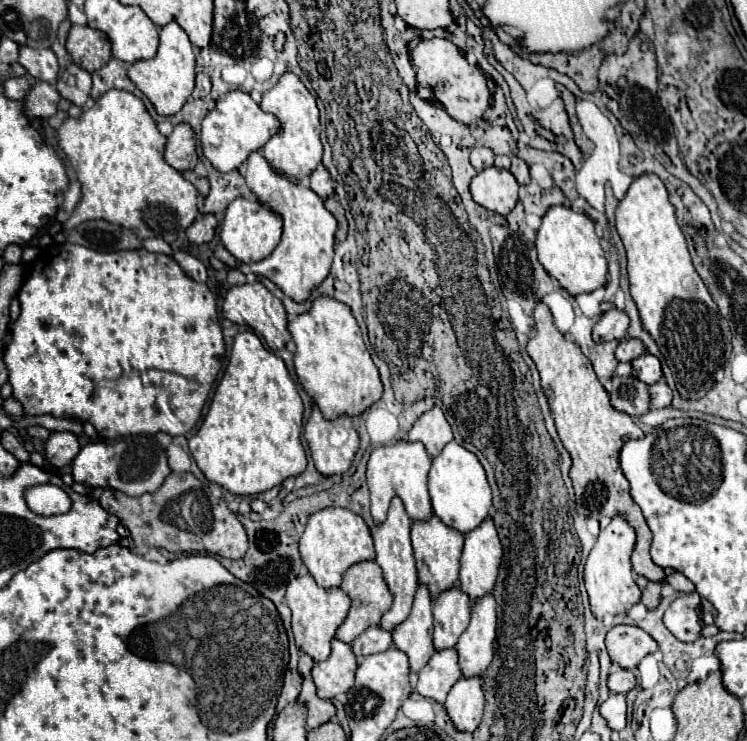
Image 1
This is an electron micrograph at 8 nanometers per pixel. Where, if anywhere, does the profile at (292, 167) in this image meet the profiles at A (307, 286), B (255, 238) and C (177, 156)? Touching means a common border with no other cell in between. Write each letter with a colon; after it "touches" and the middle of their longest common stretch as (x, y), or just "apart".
A: touches (276, 173)
B: apart
C: apart

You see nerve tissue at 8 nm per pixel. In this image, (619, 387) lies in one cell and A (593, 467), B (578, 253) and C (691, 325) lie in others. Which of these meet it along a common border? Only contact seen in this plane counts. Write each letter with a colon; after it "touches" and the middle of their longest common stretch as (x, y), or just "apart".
A: touches (618, 410)
B: apart
C: apart

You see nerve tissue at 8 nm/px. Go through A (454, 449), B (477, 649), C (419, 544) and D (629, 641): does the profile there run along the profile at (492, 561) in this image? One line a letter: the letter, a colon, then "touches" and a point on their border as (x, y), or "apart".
A: touches (477, 527)
B: touches (481, 597)
C: touches (460, 559)
D: apart

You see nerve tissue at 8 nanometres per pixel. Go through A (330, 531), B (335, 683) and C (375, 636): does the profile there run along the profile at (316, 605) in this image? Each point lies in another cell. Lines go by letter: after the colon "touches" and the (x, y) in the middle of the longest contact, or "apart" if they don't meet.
A: touches (320, 585)
B: touches (329, 654)
C: apart

